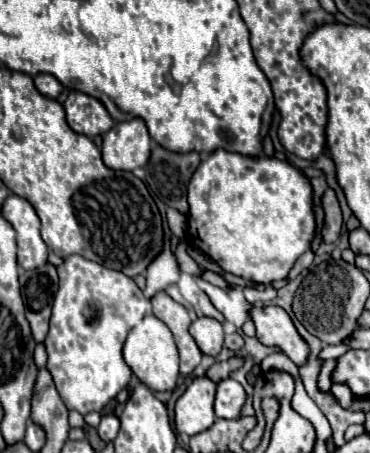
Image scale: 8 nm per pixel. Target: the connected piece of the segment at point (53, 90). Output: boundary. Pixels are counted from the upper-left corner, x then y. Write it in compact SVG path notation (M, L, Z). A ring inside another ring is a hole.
M40 73L40 75L34 77L34 85L36 85L36 89L38 89L42 95L46 95L46 97L50 97L50 99L56 99L56 97L60 95L60 91L62 91L62 83L60 83L56 77L44 75L44 73Z

